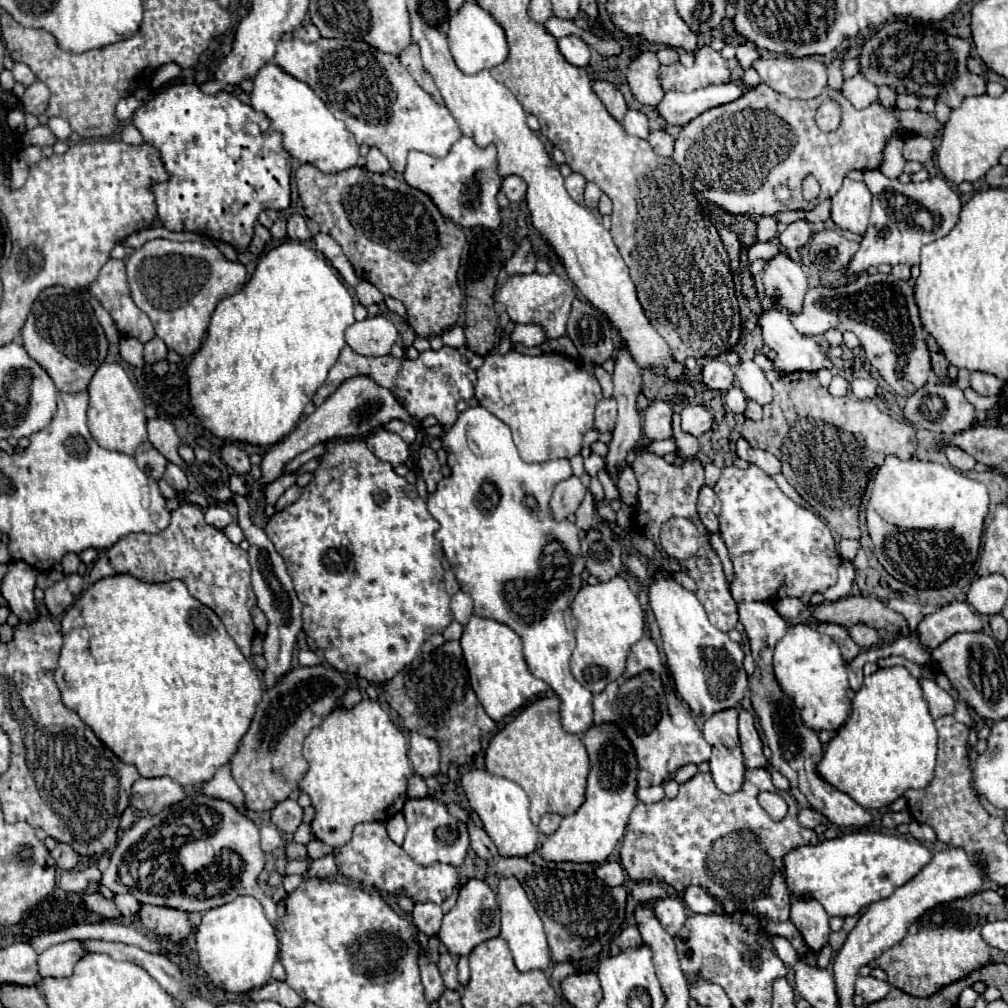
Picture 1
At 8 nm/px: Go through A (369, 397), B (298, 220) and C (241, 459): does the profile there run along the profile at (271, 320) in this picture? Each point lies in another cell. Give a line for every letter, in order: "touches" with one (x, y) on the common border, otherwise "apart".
A: touches (286, 435)
B: touches (295, 240)
C: touches (235, 442)

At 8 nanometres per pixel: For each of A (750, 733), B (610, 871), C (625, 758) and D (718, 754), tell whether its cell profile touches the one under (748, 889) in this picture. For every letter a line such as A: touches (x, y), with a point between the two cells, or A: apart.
A: touches (759, 768)
B: touches (622, 868)
C: touches (627, 823)
D: touches (725, 792)

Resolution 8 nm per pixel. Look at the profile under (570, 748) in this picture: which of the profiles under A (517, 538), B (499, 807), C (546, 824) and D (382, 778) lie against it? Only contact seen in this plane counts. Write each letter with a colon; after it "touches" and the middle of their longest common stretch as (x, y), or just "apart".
A: touches (559, 718)
B: touches (522, 790)
C: touches (549, 812)
D: apart

